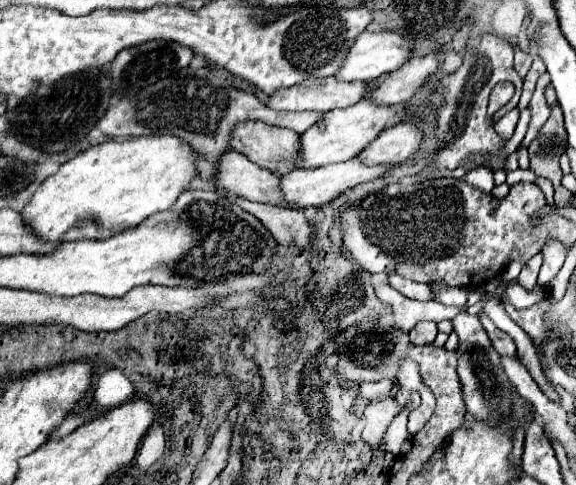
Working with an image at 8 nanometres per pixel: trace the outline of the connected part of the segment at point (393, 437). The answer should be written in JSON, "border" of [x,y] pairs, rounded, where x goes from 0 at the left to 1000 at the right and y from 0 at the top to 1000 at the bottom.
{"border":[[[696,849],[675,874],[665,899],[665,928],[686,940],[703,940],[714,932],[714,895],[707,891],[707,849]]]}

